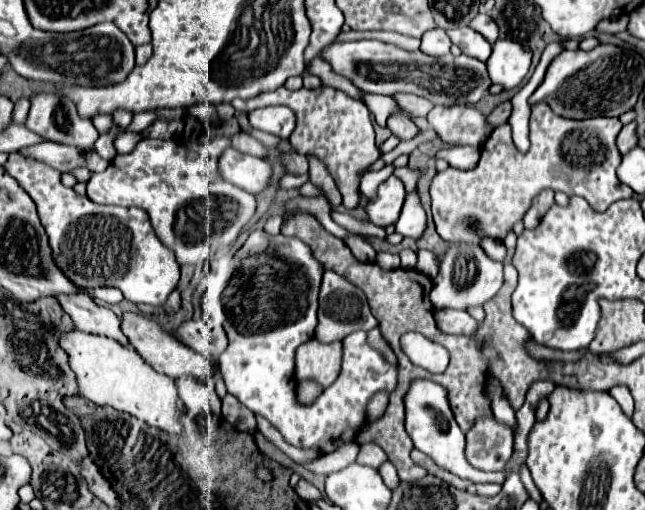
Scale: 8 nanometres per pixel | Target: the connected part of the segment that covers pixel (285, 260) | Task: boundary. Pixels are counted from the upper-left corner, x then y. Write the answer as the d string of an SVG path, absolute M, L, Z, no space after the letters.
M253 230L227 264L223 260L213 262L203 280L203 302L219 300L225 314L223 328L229 344L219 356L219 372L227 392L251 412L267 418L289 444L297 448L315 446L327 454L355 438L365 424L365 406L375 392L395 390L397 366L387 364L367 344L365 332L353 332L343 340L343 366L337 380L311 406L297 404L293 376L295 350L313 338L321 278L323 266L301 240Z

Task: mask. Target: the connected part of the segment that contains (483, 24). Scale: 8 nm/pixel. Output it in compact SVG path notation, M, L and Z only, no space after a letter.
M477 14L475 18L473 18L473 24L471 24L475 30L479 30L489 42L495 42L497 40L497 36L499 36L499 28L497 28L497 24L495 24L495 20L491 18L491 16L487 16L487 14Z

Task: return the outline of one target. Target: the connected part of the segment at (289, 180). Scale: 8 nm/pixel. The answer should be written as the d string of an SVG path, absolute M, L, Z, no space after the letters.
M285 174L285 176L281 176L281 180L279 180L279 188L281 188L281 190L299 188L299 186L305 184L307 180L309 180L307 174L305 174L305 176L291 176L291 174Z

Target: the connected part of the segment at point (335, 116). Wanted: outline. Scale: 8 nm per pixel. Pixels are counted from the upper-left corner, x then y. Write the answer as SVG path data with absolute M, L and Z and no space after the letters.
M281 86L279 90L265 92L249 100L235 98L231 100L231 104L235 110L243 110L243 112L265 108L265 106L277 106L277 104L291 108L295 112L297 126L289 138L289 144L293 146L295 152L311 154L321 162L325 162L329 174L333 176L343 196L343 206L347 210L355 210L361 200L361 192L359 192L361 176L381 156L379 148L375 146L375 130L373 130L371 114L363 102L353 100L345 92L335 90L331 86L319 86L315 90L301 88L301 90L303 92L291 92L285 86Z

